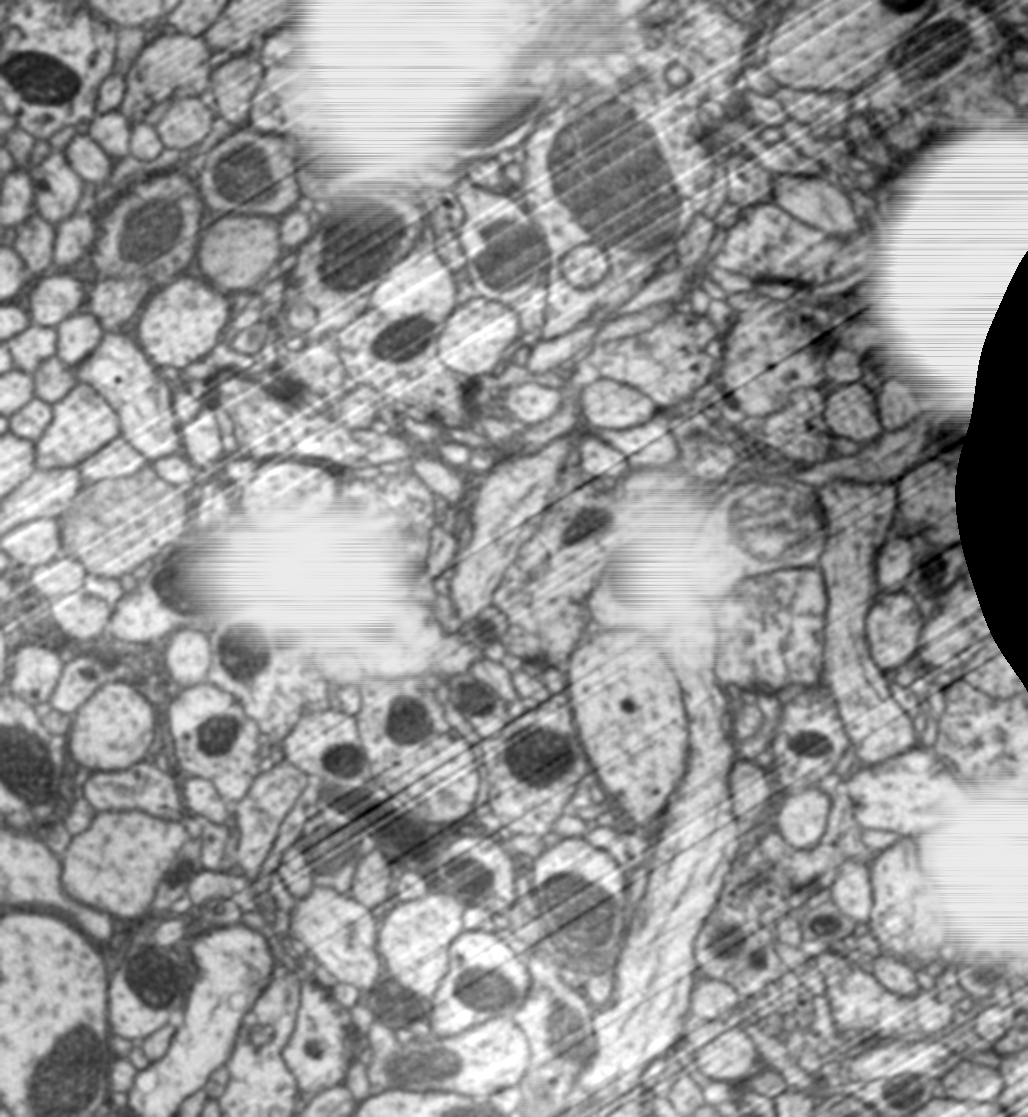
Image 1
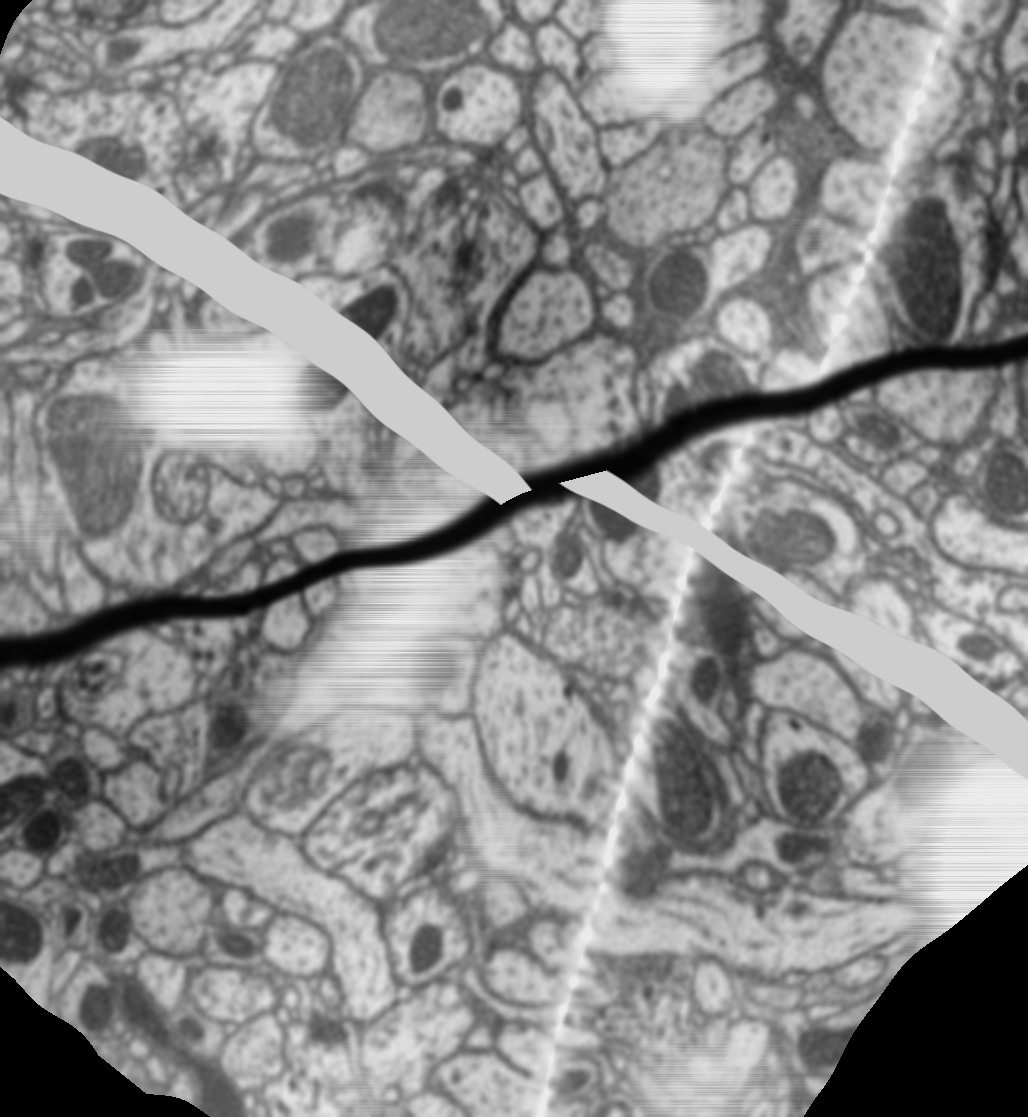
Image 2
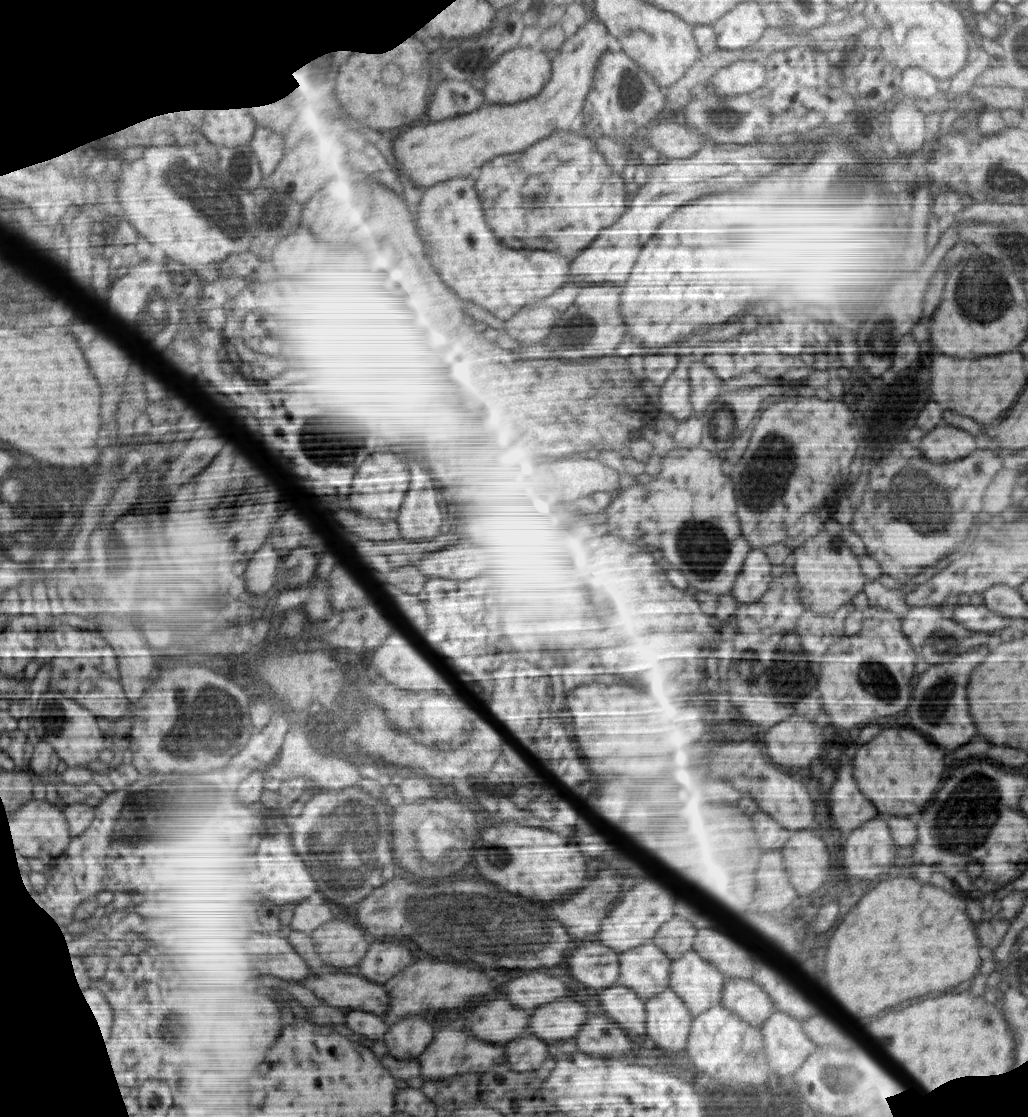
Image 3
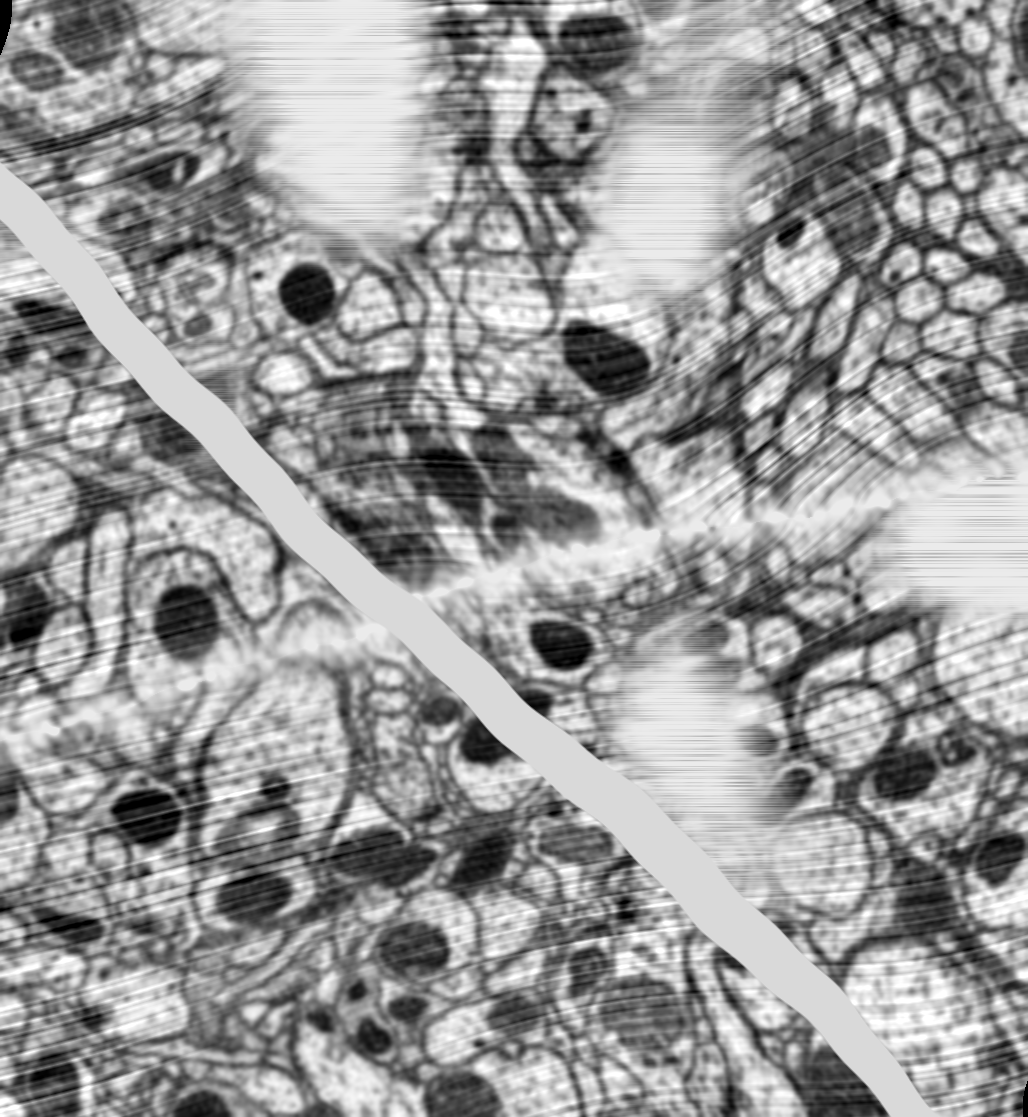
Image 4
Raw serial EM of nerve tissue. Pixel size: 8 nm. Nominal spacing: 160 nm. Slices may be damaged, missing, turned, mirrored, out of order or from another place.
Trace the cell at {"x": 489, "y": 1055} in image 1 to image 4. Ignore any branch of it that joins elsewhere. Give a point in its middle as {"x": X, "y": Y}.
{"x": 468, "y": 1030}

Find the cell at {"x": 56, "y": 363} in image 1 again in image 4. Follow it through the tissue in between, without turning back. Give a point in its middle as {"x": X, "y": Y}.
{"x": 902, "y": 343}

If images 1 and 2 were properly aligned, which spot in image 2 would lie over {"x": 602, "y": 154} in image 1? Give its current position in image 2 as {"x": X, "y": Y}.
{"x": 83, "y": 422}

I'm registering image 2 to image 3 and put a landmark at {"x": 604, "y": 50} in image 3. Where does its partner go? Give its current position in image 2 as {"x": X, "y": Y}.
{"x": 381, "y": 992}

